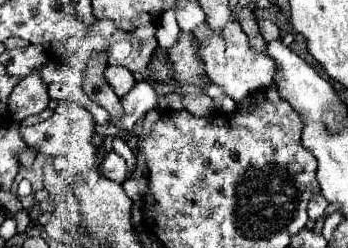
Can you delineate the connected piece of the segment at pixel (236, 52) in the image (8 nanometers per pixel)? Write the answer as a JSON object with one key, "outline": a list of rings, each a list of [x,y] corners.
{"outline":[[[234,20],[228,22],[228,28],[224,28],[224,34],[216,34],[216,32],[212,32],[212,28],[208,24],[204,24],[204,28],[200,28],[200,32],[196,32],[196,38],[200,42],[200,56],[206,64],[206,74],[210,76],[212,84],[218,84],[220,88],[224,88],[232,100],[238,102],[246,94],[250,94],[254,90],[262,90],[272,84],[272,78],[276,72],[274,60],[266,54],[258,54],[258,52],[250,50],[248,38],[242,32],[238,22],[234,22]]]}

